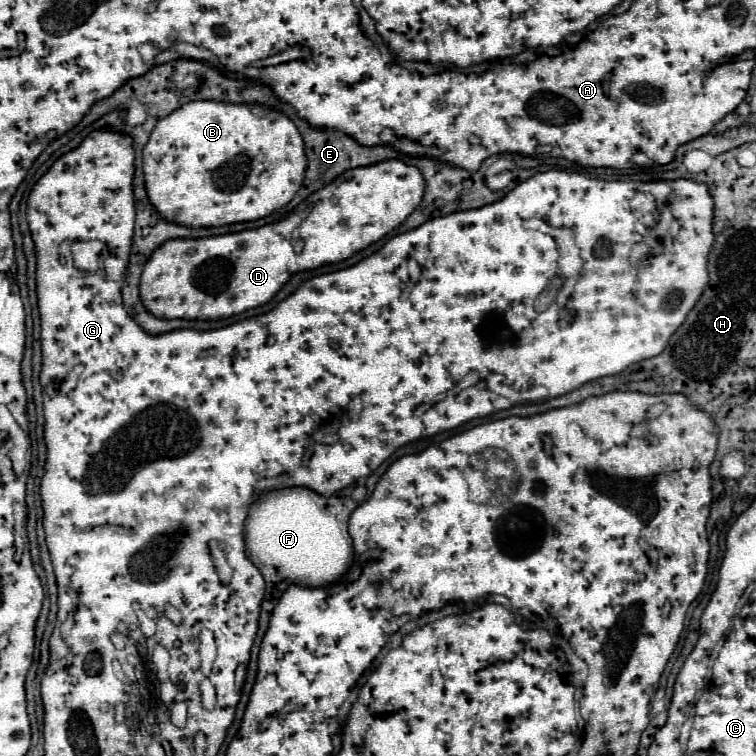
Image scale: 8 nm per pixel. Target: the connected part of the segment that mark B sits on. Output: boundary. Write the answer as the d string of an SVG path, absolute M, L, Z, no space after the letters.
M191 101L189 105L175 109L169 117L163 117L155 125L147 145L143 147L143 177L145 177L145 189L147 189L147 197L149 197L151 205L157 209L157 213L161 213L161 217L165 217L165 221L173 221L173 223L185 225L185 227L221 227L221 225L231 225L231 223L257 221L257 219L263 219L267 215L279 211L281 207L285 207L293 199L293 195L301 187L305 167L307 167L305 145L303 145L303 139L301 139L297 127L283 113L279 113L279 111L275 113L275 111L265 109L261 105L231 105L231 103L217 103L217 101Z

